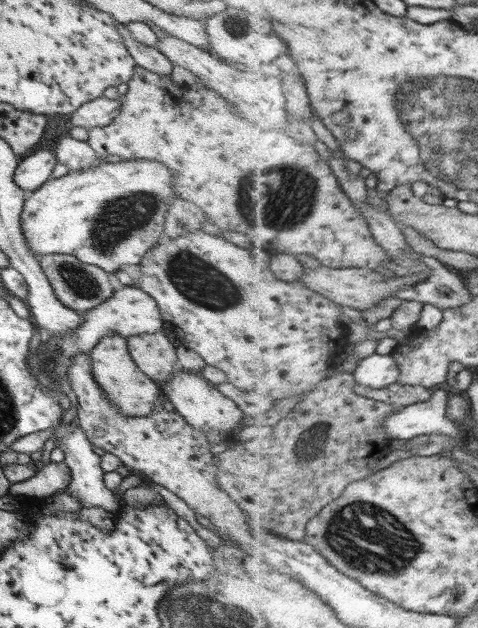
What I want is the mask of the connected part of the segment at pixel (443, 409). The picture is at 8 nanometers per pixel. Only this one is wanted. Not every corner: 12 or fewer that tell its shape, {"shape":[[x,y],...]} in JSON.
{"shape":[[445,389],[386,419],[388,437],[459,436]]}

